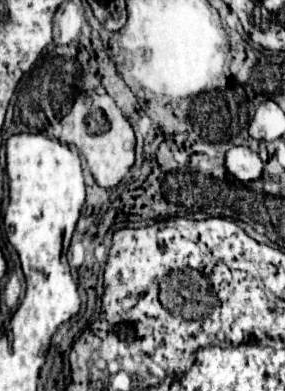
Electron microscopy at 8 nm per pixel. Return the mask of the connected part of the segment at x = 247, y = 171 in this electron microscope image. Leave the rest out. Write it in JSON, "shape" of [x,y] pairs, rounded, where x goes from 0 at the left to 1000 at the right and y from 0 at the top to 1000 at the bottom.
{"shape":[[[814,373],[793,389],[793,440],[842,465],[912,460],[926,445],[926,414],[870,373]]]}

